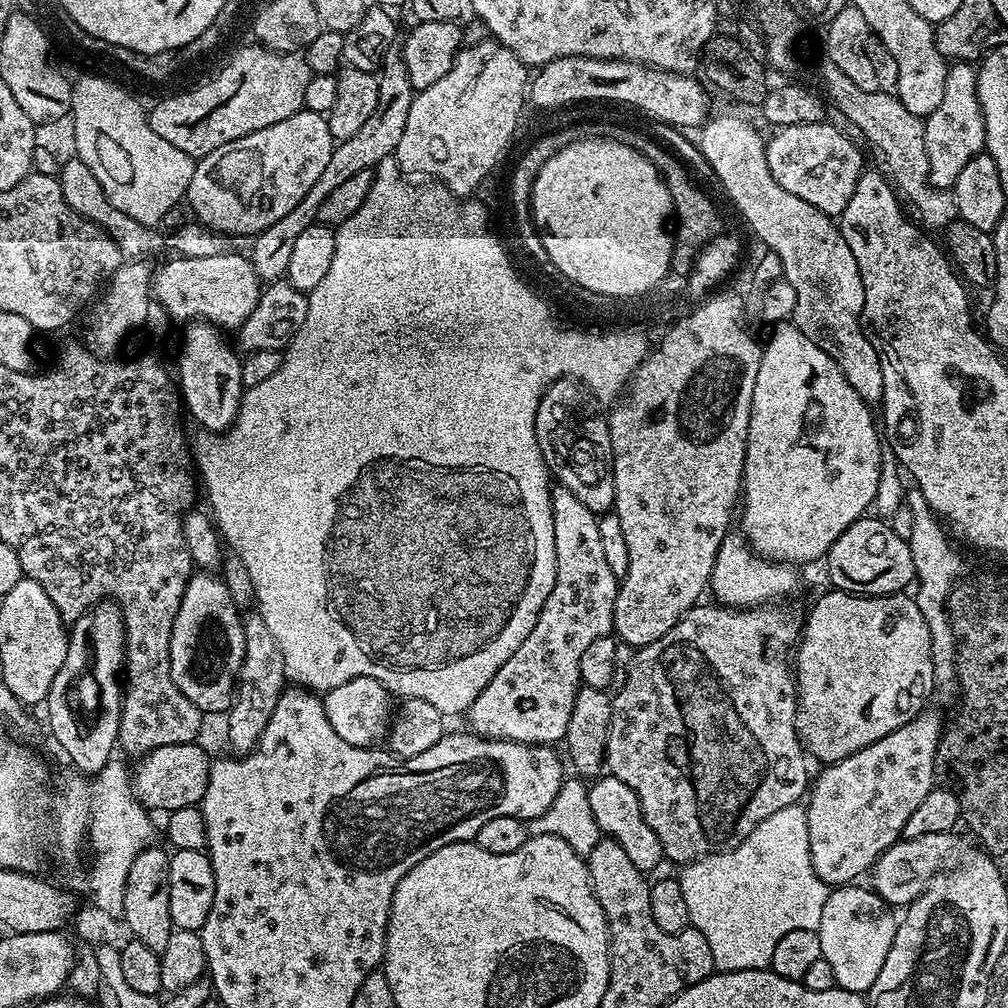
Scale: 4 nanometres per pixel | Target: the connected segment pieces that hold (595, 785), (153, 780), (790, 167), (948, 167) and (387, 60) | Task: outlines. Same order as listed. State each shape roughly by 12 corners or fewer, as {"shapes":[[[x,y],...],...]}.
{"shapes":[[[607,774],[588,784],[590,814],[640,872],[665,863],[626,782]],[[163,744],[135,761],[132,792],[167,814],[199,805],[210,756]],[[830,122],[777,127],[764,153],[782,190],[838,218],[866,171]],[[953,63],[923,121],[928,179],[951,190],[985,151],[971,63]],[[393,46],[378,73],[378,106],[339,141],[306,198],[255,233],[260,281],[287,273],[318,206],[395,153],[414,89]]]}

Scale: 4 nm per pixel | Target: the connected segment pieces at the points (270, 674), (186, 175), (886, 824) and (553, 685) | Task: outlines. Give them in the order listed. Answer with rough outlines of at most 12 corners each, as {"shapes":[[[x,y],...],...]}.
{"shapes":[[[259,611],[226,713],[236,754],[256,749],[286,687],[282,650]],[[101,80],[76,88],[75,155],[134,222],[187,197],[196,160]],[[931,710],[821,767],[812,865],[848,886],[934,787]],[[552,488],[554,590],[469,706],[490,740],[555,745],[613,631],[597,513]]]}

